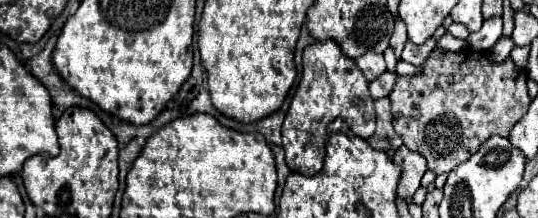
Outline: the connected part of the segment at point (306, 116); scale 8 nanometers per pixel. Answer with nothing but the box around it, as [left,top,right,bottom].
[281,40,375,176]

